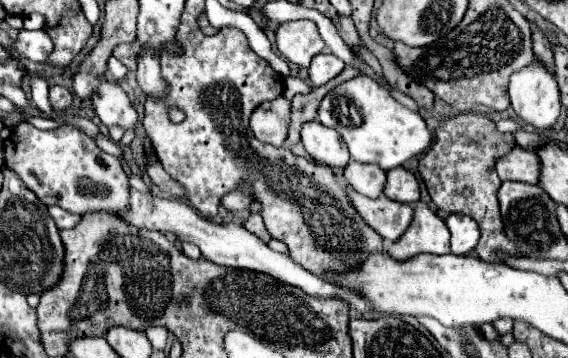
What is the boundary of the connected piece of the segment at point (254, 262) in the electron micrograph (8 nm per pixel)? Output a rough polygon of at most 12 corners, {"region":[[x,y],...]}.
{"region":[[130,188],[118,214],[172,232],[214,264],[264,272],[312,296],[368,302],[268,248],[238,224],[214,224],[180,200]]}

